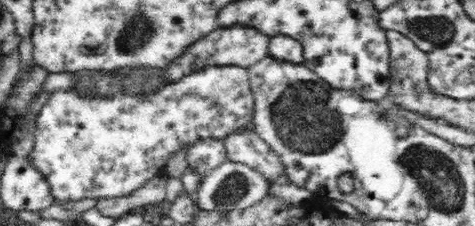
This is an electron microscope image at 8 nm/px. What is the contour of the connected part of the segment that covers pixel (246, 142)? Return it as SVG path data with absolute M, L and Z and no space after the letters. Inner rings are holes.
M253 129L227 137L224 144L229 160L253 168L270 186L289 181L285 162L281 160L281 156Z

